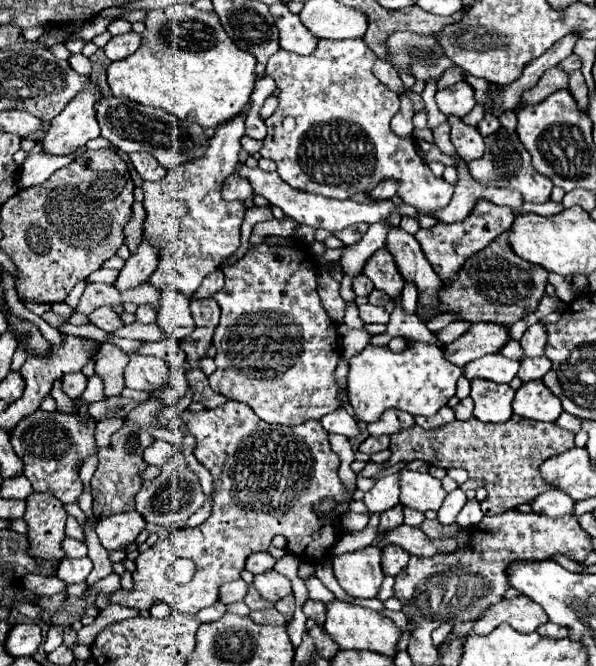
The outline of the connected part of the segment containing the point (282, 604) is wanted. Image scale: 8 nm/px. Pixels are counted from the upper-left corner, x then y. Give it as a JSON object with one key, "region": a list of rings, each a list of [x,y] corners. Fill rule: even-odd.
{"region":[[[287,594],[285,598],[281,598],[281,600],[275,604],[275,608],[277,608],[279,612],[283,612],[287,618],[293,616],[293,610],[295,610],[295,594]]]}

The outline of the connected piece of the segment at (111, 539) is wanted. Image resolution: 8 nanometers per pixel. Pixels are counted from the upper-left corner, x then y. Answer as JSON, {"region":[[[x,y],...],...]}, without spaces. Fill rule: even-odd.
{"region":[[[137,510],[113,514],[105,520],[97,522],[97,534],[105,550],[123,550],[127,544],[131,544],[141,530],[145,528],[145,520]]]}

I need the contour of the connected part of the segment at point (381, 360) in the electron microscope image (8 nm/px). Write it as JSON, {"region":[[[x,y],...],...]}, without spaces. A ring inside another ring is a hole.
{"region":[[[411,342],[403,352],[393,352],[389,346],[367,344],[359,354],[349,358],[347,394],[355,418],[361,422],[379,420],[387,408],[399,408],[413,416],[433,416],[455,396],[455,384],[461,374],[463,370],[451,364],[435,344]]]}

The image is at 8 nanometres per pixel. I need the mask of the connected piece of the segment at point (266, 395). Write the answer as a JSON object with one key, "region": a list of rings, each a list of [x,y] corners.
{"region":[[[263,240],[257,246],[249,246],[245,256],[237,262],[223,266],[223,274],[225,286],[215,294],[215,300],[221,306],[221,322],[213,336],[213,346],[217,348],[217,372],[209,376],[209,386],[217,394],[227,396],[227,400],[245,402],[267,424],[293,428],[337,410],[341,394],[341,386],[335,380],[339,360],[337,326],[319,300],[317,264],[307,246],[301,242],[269,246],[267,240]]]}

